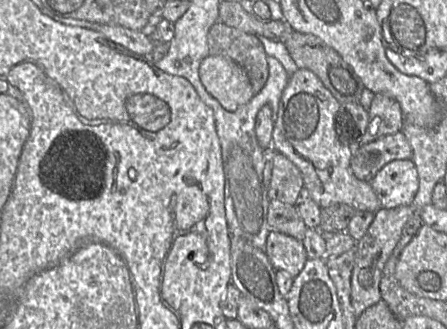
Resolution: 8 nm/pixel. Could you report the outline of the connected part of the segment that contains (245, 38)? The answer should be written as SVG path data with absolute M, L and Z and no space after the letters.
M216 22L207 36L209 54L228 57L246 72L253 95L258 94L268 79L267 55L259 38L221 22Z

